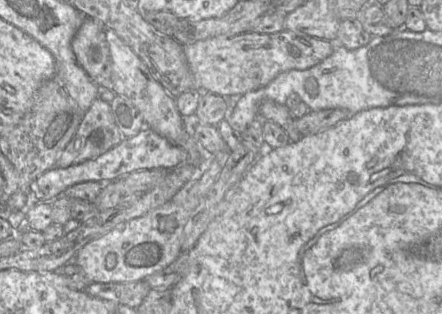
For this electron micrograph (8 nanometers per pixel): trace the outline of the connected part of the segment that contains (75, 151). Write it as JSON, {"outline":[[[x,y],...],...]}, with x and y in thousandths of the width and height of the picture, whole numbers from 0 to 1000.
{"outline":[[[217,312],[192,357],[174,420],[122,532],[149,535],[215,506],[267,462],[281,433],[267,411],[249,328]]]}

